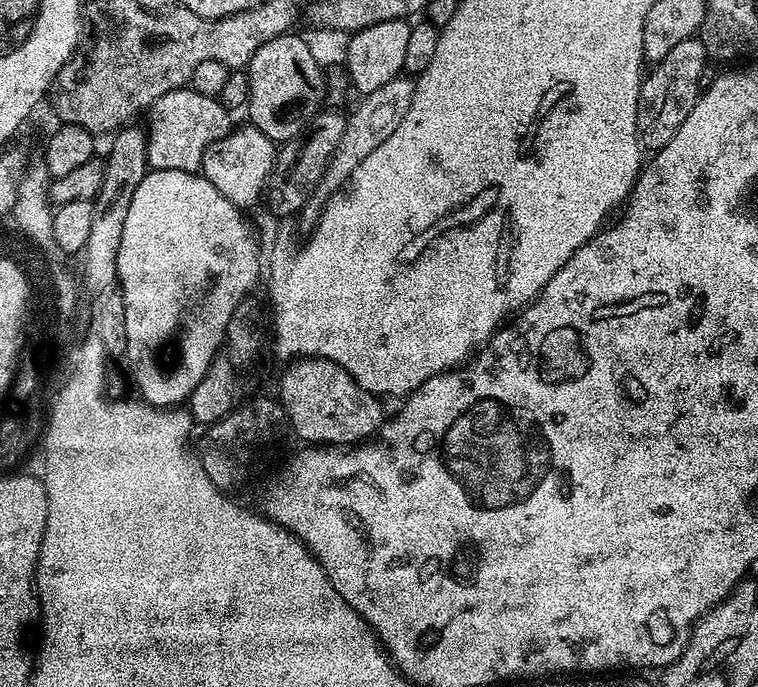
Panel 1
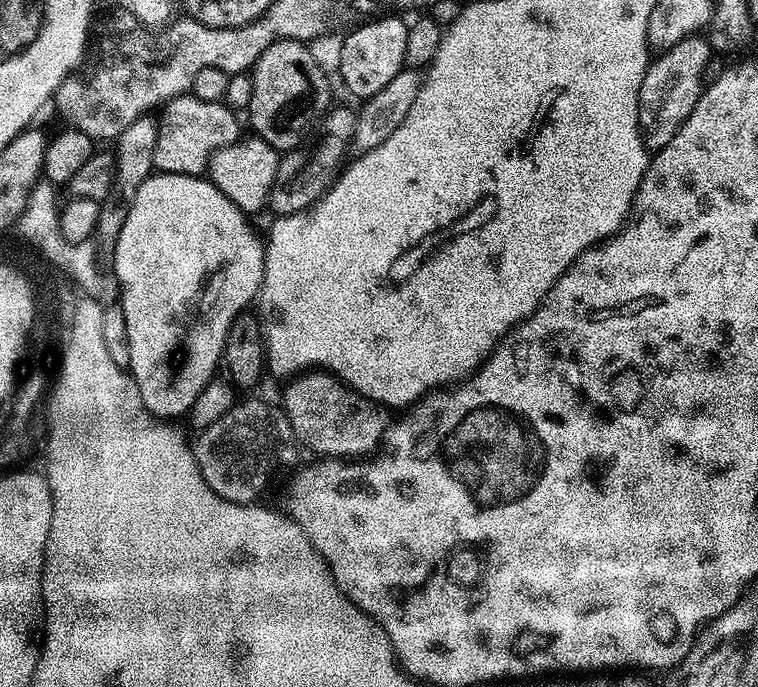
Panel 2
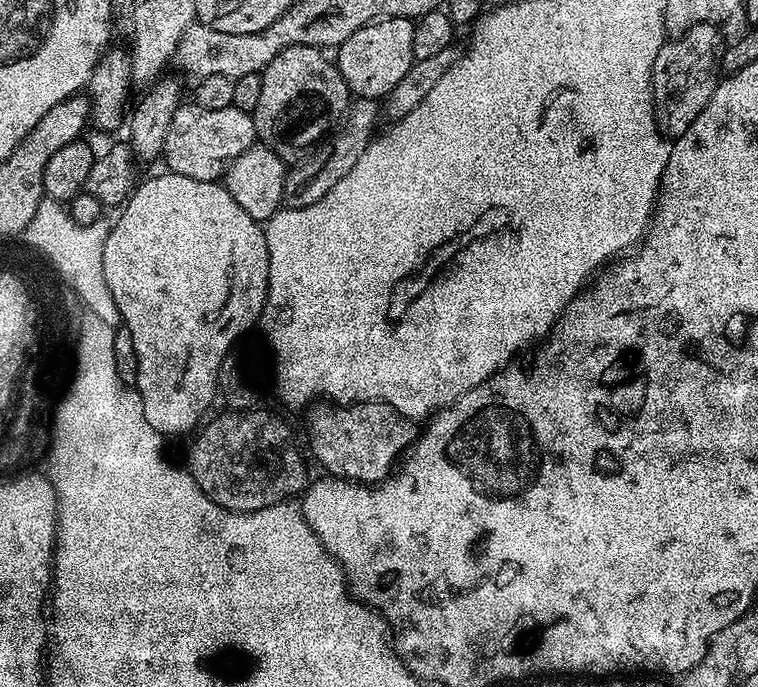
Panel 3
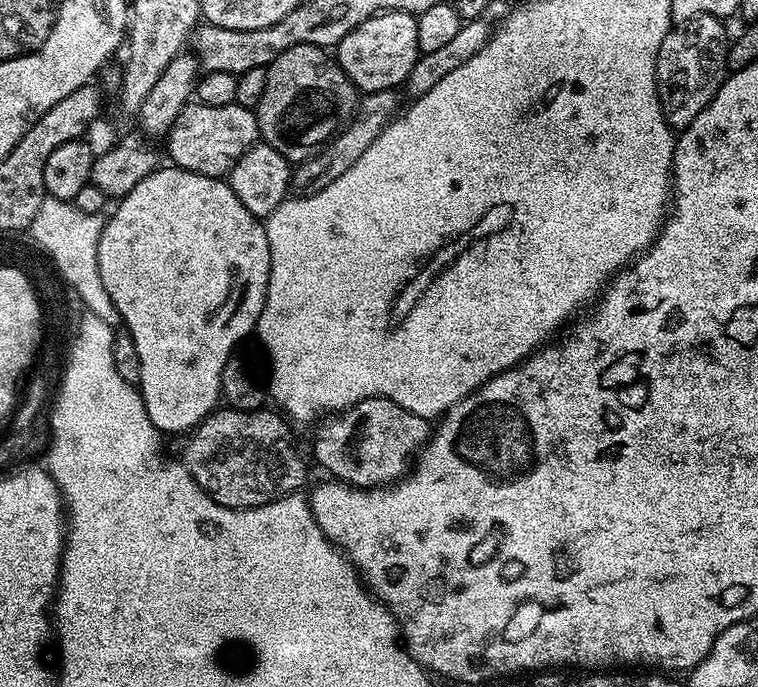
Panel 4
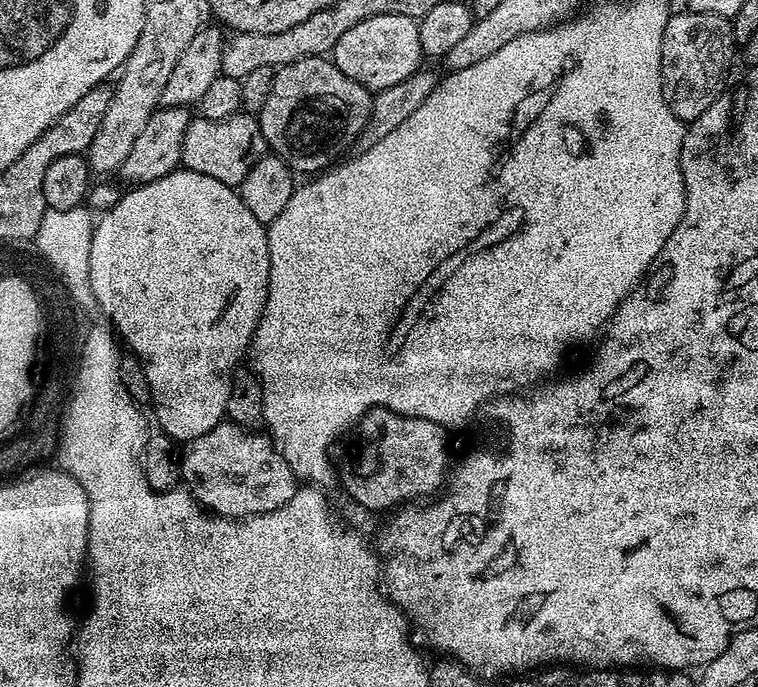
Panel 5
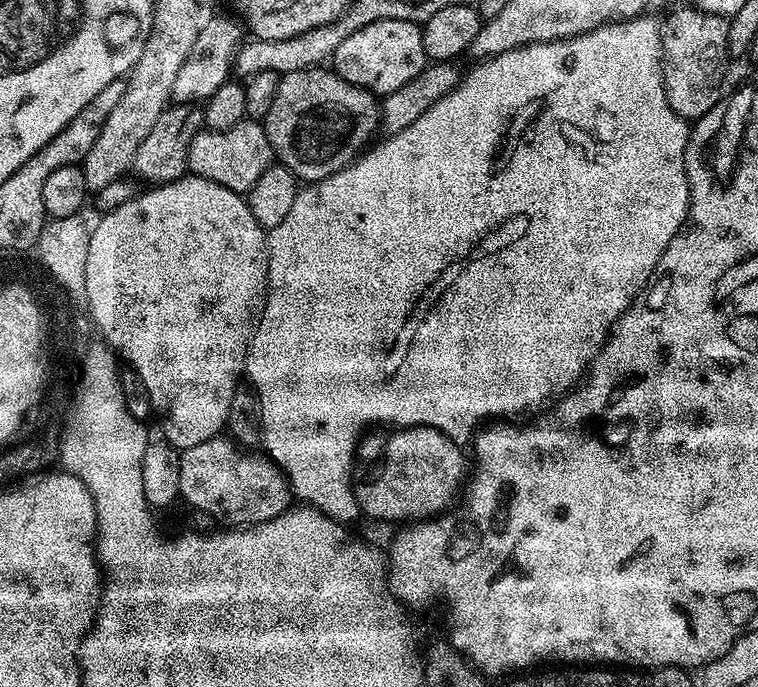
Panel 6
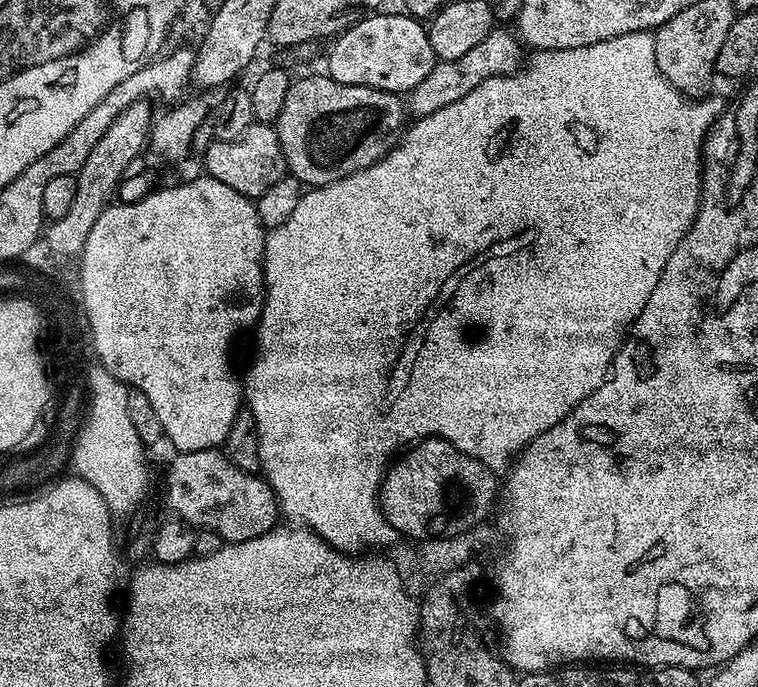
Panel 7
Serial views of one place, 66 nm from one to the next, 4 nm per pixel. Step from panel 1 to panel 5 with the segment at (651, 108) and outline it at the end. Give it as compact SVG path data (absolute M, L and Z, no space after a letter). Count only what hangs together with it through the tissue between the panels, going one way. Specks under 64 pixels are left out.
M673 11L660 39L662 90L666 102L679 120L696 120L725 91L724 79L732 64L734 39L729 17L709 12Z

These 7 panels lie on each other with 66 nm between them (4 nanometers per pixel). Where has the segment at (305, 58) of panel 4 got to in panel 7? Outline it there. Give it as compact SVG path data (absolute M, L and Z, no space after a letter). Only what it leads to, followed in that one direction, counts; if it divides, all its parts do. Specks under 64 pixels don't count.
M321 74L293 79L274 127L287 171L301 185L323 188L381 160L401 135L404 116L406 104L397 93L350 86Z

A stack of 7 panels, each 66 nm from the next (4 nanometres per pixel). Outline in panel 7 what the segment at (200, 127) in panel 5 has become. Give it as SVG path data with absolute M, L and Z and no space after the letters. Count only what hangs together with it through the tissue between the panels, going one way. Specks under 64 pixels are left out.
M259 122L251 124L238 140L213 139L212 145L204 152L204 168L211 179L226 182L230 190L238 190L238 194L255 198L266 194L274 182L278 182L286 174L286 165L282 146L278 142L278 134L271 124Z

